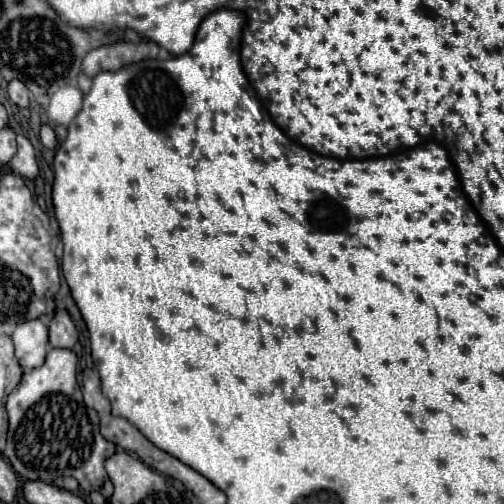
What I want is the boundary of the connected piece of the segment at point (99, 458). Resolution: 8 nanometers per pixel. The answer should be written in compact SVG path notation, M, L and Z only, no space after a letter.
M50 349L42 367L24 373L20 385L8 395L6 409L10 417L8 441L4 455L10 459L14 471L26 481L54 483L60 475L74 477L84 491L102 491L108 483L104 461L116 451L116 445L106 441L98 431L98 415L82 401L82 391L76 381L76 353L68 349Z

